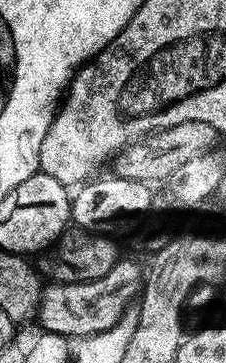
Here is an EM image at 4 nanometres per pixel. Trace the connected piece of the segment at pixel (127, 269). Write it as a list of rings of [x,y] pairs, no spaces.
[[[118,260],[115,267],[111,267],[111,271],[107,271],[107,275],[103,275],[103,279],[95,279],[94,281],[80,281],[79,283],[49,283],[44,286],[43,296],[41,298],[41,308],[39,310],[39,322],[41,321],[41,329],[47,333],[58,333],[68,339],[80,339],[90,337],[99,331],[107,331],[107,327],[111,327],[125,314],[125,310],[134,304],[135,298],[138,296],[139,290],[143,285],[143,269],[136,265],[133,261]]]

